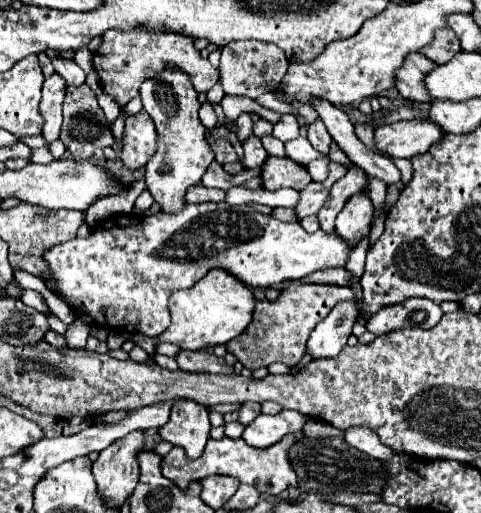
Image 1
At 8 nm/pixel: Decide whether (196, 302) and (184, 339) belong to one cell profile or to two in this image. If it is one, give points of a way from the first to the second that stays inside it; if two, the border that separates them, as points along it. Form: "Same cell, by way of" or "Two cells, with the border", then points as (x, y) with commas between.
Same cell, by way of (198, 324)

